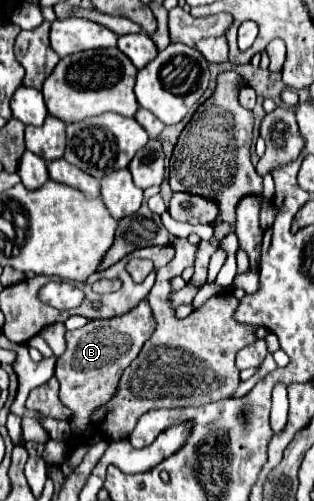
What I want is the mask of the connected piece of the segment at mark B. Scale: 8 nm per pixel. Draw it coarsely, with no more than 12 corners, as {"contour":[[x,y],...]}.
{"contour":[[149,303],[67,331],[63,405],[83,433],[151,335]]}

